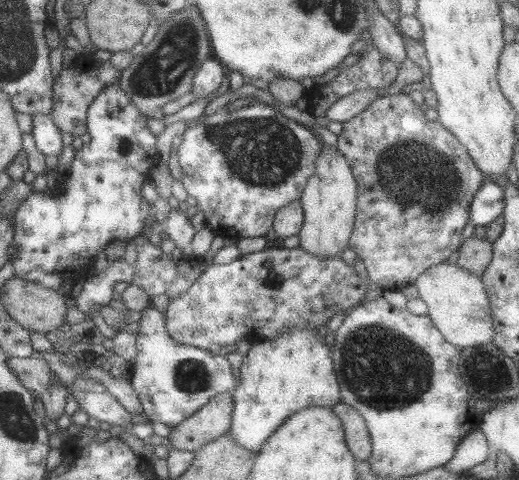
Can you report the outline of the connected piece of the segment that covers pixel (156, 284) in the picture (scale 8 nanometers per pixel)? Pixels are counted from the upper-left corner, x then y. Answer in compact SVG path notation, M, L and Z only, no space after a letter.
M142 233L132 238L137 259L136 274L130 283L143 288L151 299L159 294L166 294L168 300L182 294L197 277L192 266L188 272L178 275L176 265L172 263L170 254L162 253L160 247L148 242Z

